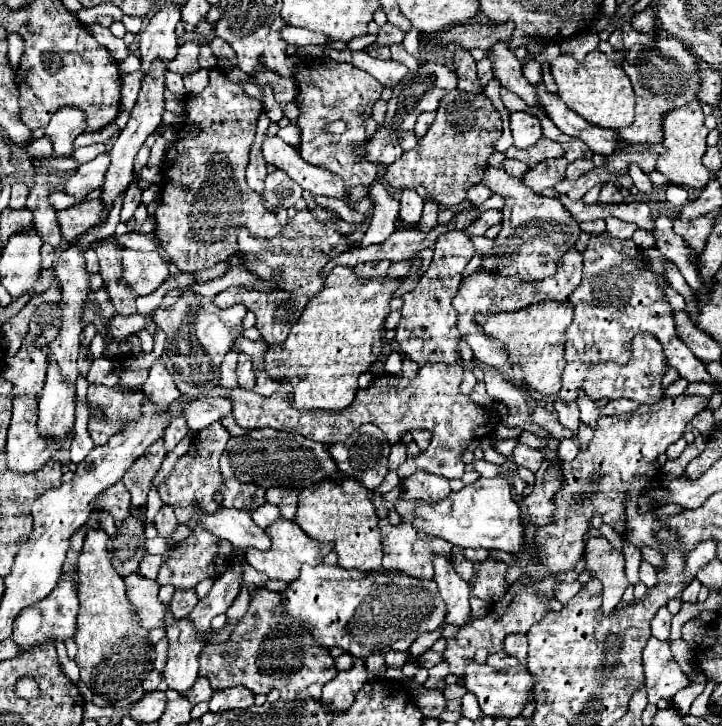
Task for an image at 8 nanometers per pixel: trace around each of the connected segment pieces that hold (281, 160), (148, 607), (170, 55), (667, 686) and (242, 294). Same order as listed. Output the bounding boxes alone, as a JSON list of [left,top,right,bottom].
[[263,135,349,203],[125,573,165,629],[139,3,181,71],[643,637,691,703],[213,286,309,345]]

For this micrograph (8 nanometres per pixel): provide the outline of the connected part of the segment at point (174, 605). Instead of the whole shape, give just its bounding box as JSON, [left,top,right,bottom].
[171,589,199,619]

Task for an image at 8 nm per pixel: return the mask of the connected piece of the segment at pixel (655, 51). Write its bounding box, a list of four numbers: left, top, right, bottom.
[617,37,701,143]

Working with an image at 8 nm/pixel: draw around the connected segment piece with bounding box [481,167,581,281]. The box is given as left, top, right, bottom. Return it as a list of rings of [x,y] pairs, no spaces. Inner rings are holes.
[[[487,167],[483,175],[483,185],[505,199],[501,233],[495,237],[495,247],[491,255],[485,255],[483,265],[501,275],[519,275],[521,279],[543,279],[555,273],[555,263],[559,255],[575,245],[581,235],[579,223],[565,209],[565,205],[555,197],[543,197],[533,193],[529,187],[519,185],[517,177],[507,175],[501,167]]]

